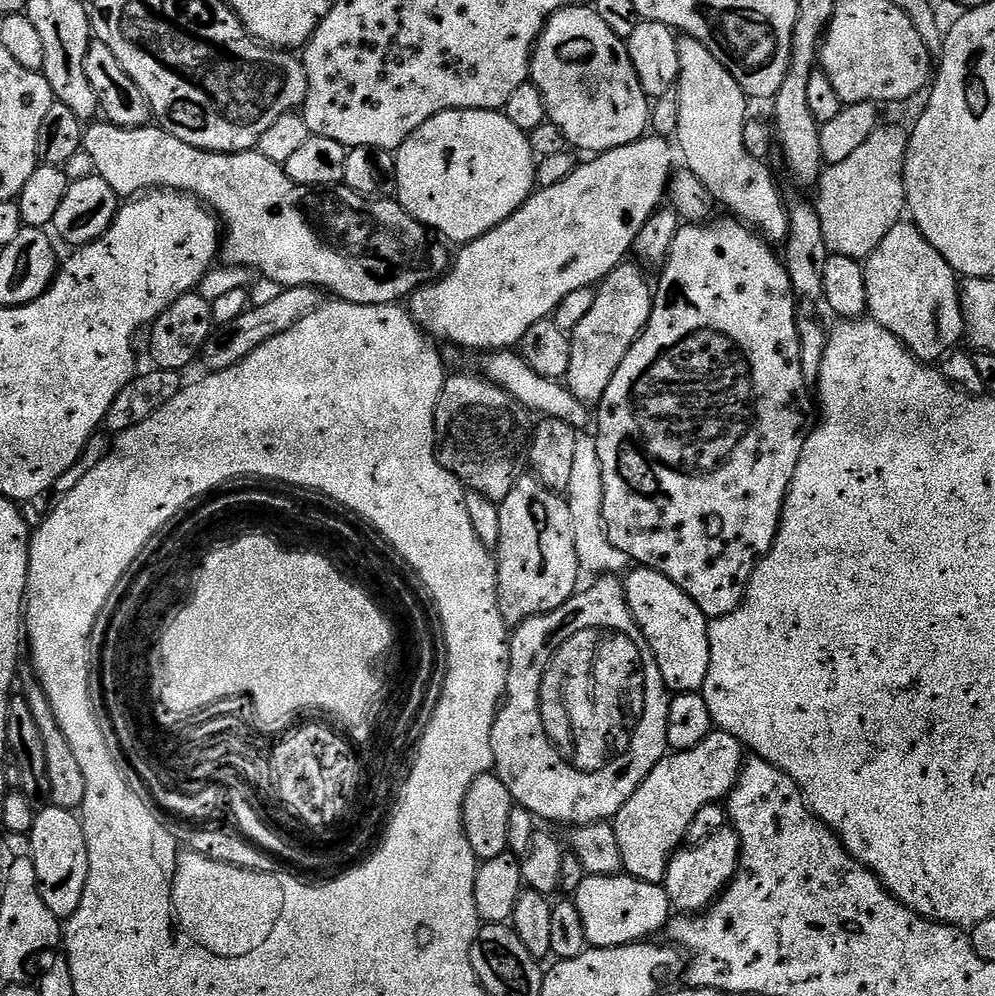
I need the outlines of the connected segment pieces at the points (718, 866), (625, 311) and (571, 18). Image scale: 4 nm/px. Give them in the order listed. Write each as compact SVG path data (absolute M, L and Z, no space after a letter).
M726 826L706 838L706 842L681 847L672 853L664 875L664 889L671 907L684 914L700 914L720 897L734 878L740 864L740 839L732 827Z
M636 262L619 264L596 288L594 306L571 332L570 370L566 386L582 406L599 405L614 370L622 366L622 358L648 324L652 313L653 285L644 277L645 269Z
M595 7L564 8L544 23L532 50L530 82L542 96L550 123L562 130L573 149L581 148L588 152L584 154L609 152L618 146L632 144L635 140L643 140L649 131L650 98L638 82L627 43L606 27L606 22L598 18Z

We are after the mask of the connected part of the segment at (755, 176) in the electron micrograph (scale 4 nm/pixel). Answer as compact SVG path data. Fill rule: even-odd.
M681 35L678 39L678 66L680 67L680 78L678 81L678 126L674 137L675 143L680 143L680 152L684 155L683 167L694 173L698 182L710 190L713 201L724 208L729 208L731 215L735 219L745 223L749 228L755 230L763 236L769 244L773 246L783 245L788 239L788 209L785 197L780 197L780 188L776 185L776 180L772 177L772 172L767 167L765 161L758 158L750 158L746 154L746 146L742 142L744 133L744 123L750 119L748 112L749 97L745 96L742 86L734 82L734 78L694 38Z

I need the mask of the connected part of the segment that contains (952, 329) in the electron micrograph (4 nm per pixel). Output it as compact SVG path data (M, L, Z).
M896 224L868 257L864 273L867 315L897 336L916 359L939 362L959 345L959 340L965 339L958 273L930 246L915 224Z

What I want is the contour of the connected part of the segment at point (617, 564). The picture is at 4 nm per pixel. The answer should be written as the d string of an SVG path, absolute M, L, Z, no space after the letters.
M578 435L575 447L574 463L571 471L570 484L566 493L570 522L574 526L574 550L580 563L581 573L593 572L593 577L624 574L629 571L630 561L622 550L618 550L608 541L608 532L604 528L602 514L602 462L598 462L598 446L595 435Z

